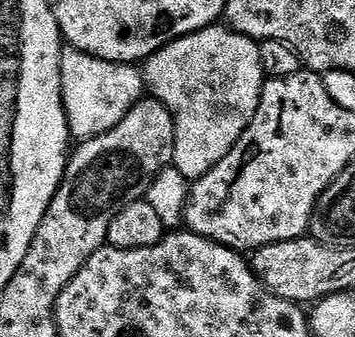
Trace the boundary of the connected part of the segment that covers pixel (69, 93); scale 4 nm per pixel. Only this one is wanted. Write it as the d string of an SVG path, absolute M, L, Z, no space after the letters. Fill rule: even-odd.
M67 48L60 60L61 96L68 116L69 133L77 140L93 138L119 124L134 103L141 100L144 77L130 63L103 61L81 50Z

